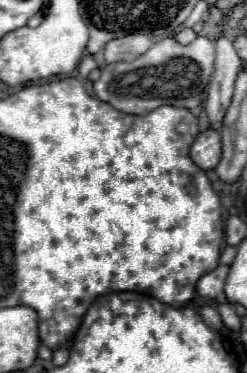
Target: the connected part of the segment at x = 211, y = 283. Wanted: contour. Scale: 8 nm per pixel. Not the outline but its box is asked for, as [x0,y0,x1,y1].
[196,264,230,302]

